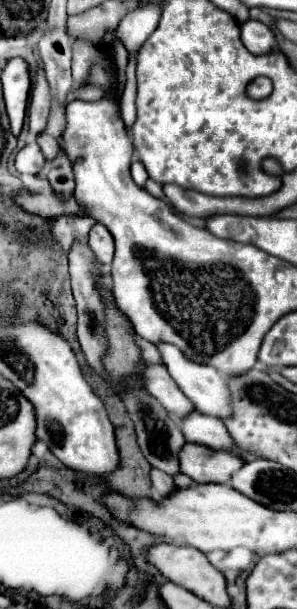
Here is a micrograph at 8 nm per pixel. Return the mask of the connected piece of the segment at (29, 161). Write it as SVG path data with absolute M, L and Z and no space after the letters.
M30 143L30 145L22 147L16 155L16 171L20 171L20 173L38 175L44 165L46 165L44 153L40 151L40 147L36 143Z

